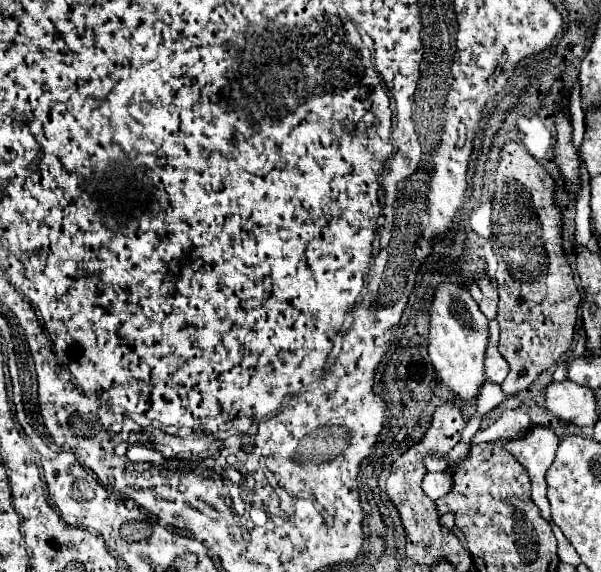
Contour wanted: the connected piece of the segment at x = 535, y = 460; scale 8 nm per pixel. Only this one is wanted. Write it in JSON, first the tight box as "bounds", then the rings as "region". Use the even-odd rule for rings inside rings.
{"bounds":[508,426,558,522],"region":[[[536,426],[532,434],[520,440],[512,440],[508,444],[508,452],[528,470],[528,476],[532,480],[532,500],[540,508],[542,516],[550,522],[550,506],[546,500],[546,470],[550,468],[556,448],[558,448],[556,434],[546,426]]]}

